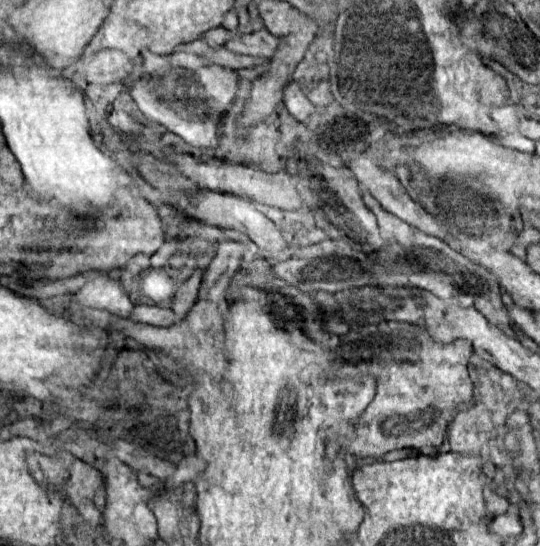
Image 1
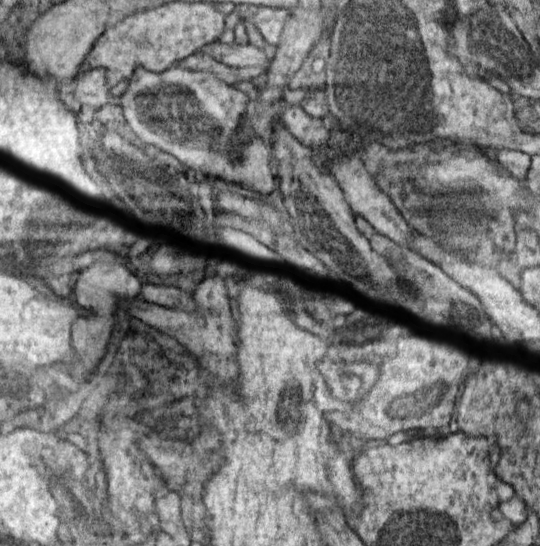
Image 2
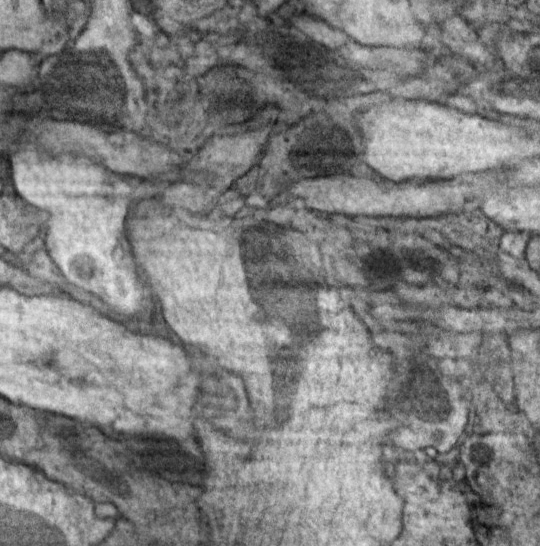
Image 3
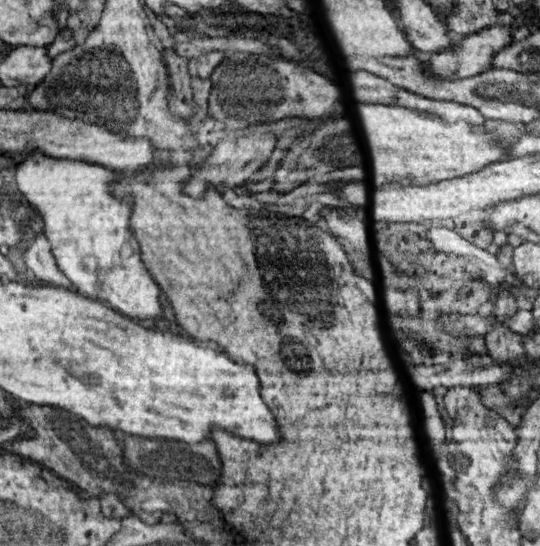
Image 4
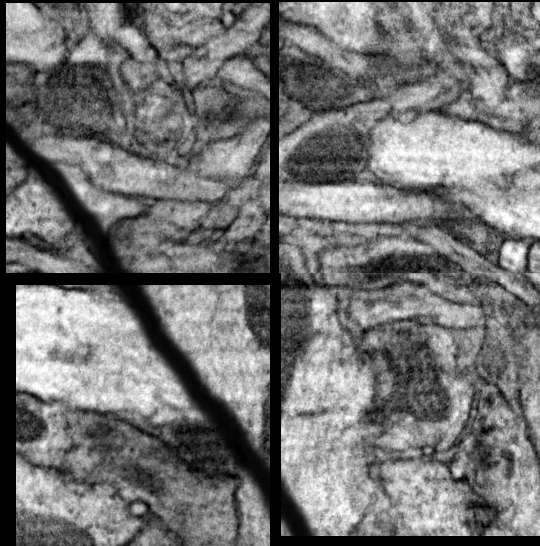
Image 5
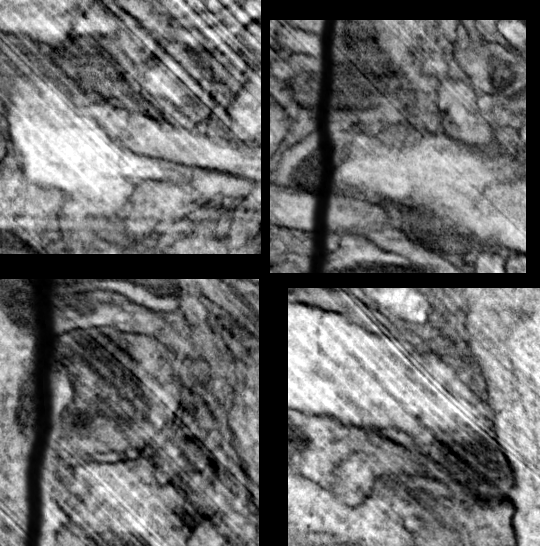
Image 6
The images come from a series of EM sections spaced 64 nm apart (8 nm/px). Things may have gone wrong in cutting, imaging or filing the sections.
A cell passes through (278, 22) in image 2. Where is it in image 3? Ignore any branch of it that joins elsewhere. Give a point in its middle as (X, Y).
(332, 38)

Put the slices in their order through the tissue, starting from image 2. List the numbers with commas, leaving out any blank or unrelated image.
2, 1, 6, 5, 3, 4

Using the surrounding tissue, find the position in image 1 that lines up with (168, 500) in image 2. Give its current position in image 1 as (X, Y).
(165, 509)

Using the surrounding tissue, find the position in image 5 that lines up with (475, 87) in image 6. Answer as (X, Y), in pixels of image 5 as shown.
(508, 74)

